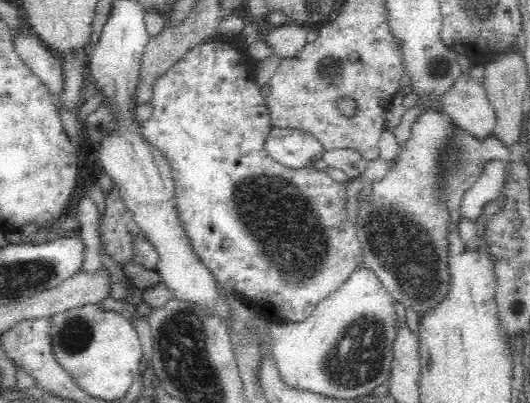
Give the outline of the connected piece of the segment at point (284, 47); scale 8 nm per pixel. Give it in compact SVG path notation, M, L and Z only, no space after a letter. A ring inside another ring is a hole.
M285 23L282 26L269 27L265 41L281 58L294 58L306 44L309 25Z

